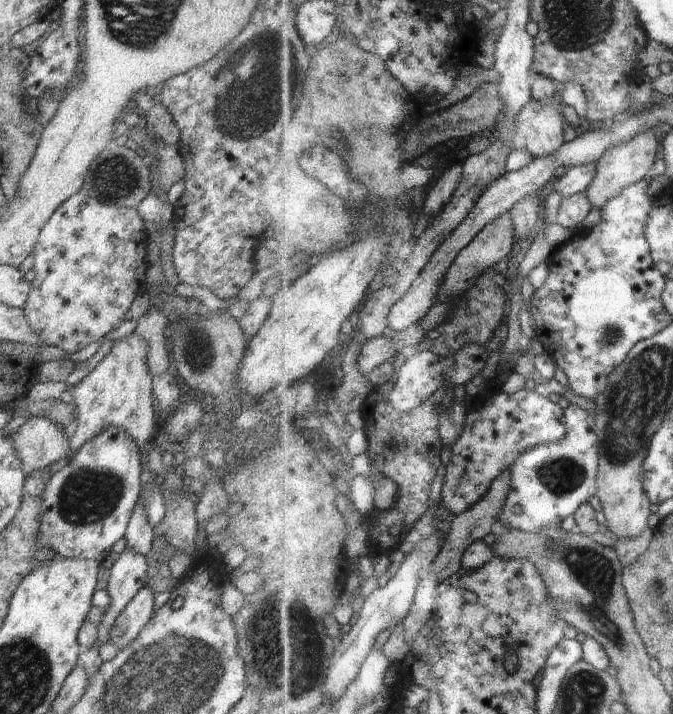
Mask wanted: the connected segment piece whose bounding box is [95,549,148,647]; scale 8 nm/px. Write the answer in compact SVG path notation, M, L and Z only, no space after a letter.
M126 549L120 554L118 560L110 569L110 576L104 583L104 590L109 594L110 606L105 608L102 620L97 623L97 640L95 646L102 646L109 642L109 634L112 625L116 622L118 615L126 608L126 605L140 592L141 588L148 586L148 563L144 555L134 552L132 549Z

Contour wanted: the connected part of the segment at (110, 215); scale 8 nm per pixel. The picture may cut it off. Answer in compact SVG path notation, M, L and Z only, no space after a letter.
M84 189L67 198L42 227L32 253L36 276L30 282L31 291L23 308L31 331L46 345L74 354L118 328L134 298L146 291L149 264L145 261L145 246L149 238L144 228L142 217L134 207L103 203Z

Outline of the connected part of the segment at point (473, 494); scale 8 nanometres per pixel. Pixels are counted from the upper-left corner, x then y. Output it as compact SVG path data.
M525 388L514 394L501 391L492 398L492 404L480 410L470 409L464 434L453 446L453 457L445 474L442 488L445 508L455 516L464 514L489 494L494 481L512 470L526 451L564 440L569 431L565 409L557 401Z

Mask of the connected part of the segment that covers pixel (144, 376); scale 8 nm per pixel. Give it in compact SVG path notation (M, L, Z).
M135 331L114 341L110 353L88 374L82 382L72 389L75 405L75 425L69 432L69 452L74 455L90 438L98 436L107 428L123 428L137 444L144 448L151 441L156 414L152 407L152 376L147 359L147 340Z

